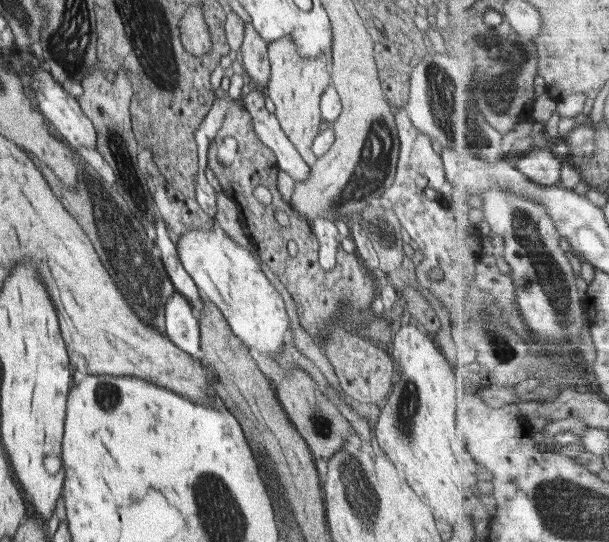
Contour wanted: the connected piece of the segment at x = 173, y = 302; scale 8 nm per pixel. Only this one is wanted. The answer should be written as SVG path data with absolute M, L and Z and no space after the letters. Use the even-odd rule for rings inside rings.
M176 291L167 299L165 307L168 339L193 358L200 349L200 326L191 305Z

